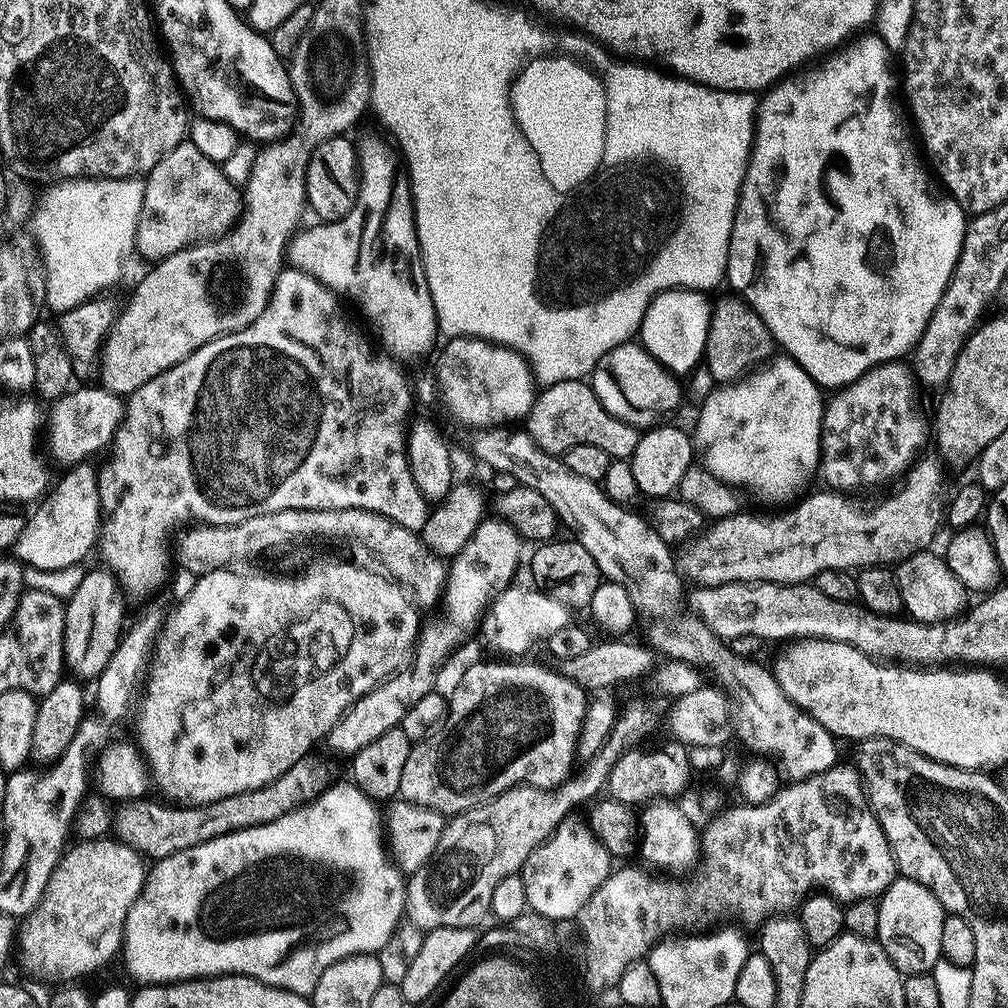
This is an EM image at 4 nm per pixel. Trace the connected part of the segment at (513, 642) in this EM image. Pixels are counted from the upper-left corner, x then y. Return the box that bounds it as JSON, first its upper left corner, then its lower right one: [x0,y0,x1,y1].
[482,586,570,652]

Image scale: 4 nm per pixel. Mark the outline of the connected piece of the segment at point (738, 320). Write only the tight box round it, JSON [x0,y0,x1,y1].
[702,296,774,382]

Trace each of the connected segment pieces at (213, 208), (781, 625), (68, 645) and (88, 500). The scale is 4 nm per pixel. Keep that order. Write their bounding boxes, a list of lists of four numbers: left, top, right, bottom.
[[134,142,242,262],[694,582,906,662],[64,571,126,682],[14,464,102,574]]

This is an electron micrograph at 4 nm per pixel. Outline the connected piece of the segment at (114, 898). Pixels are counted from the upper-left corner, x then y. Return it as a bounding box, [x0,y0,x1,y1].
[18,838,146,982]

